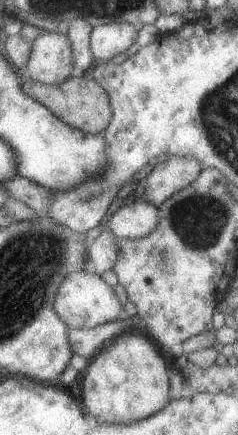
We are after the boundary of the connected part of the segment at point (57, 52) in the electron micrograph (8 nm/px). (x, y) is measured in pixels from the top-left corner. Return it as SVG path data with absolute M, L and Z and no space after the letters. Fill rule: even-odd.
M45 31L33 41L31 59L21 73L23 77L31 77L35 81L59 85L59 83L64 83L67 79L72 78L74 70L75 60L73 59L73 47L71 47L69 36Z

